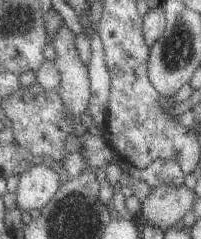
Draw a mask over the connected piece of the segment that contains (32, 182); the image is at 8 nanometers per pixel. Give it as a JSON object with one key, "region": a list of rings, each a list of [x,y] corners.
{"region":[[[38,164],[28,168],[20,175],[16,190],[16,205],[20,211],[41,210],[47,206],[61,186],[58,171],[47,165]]]}

